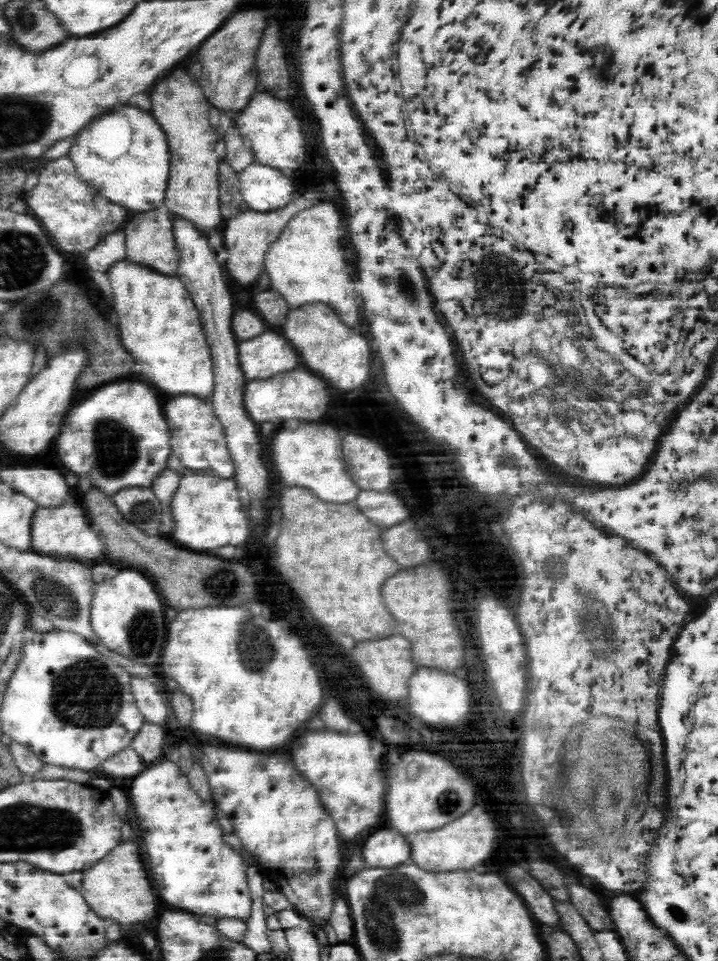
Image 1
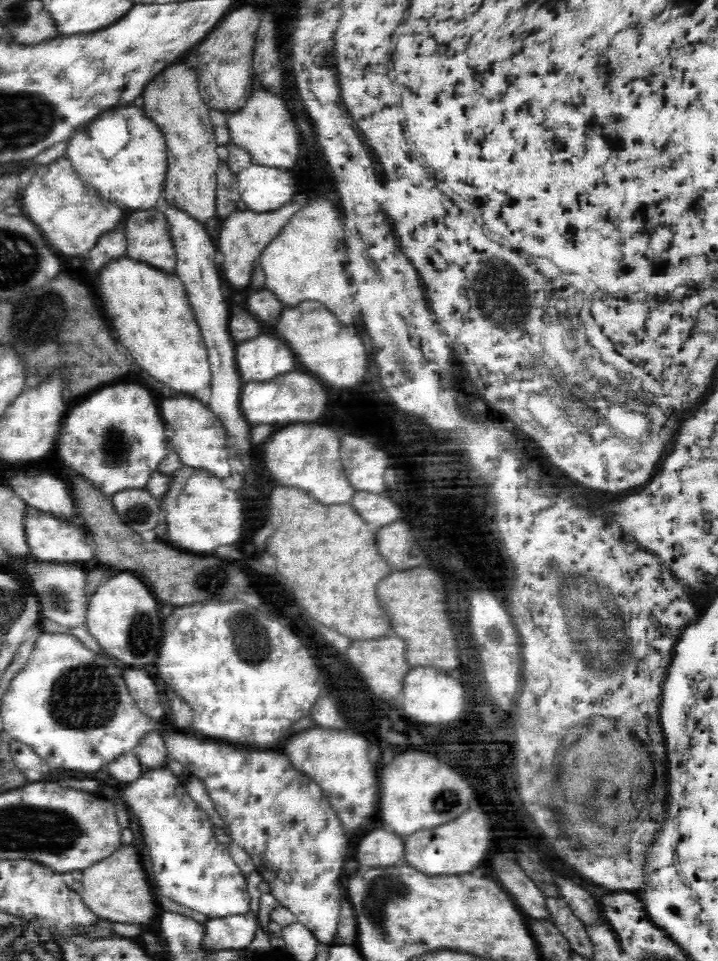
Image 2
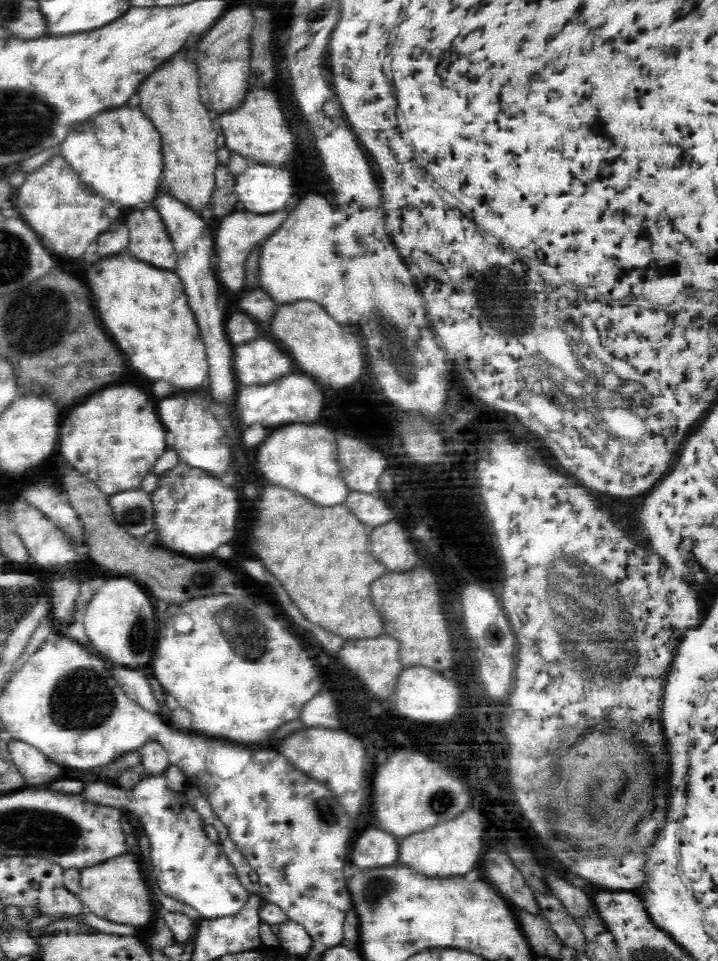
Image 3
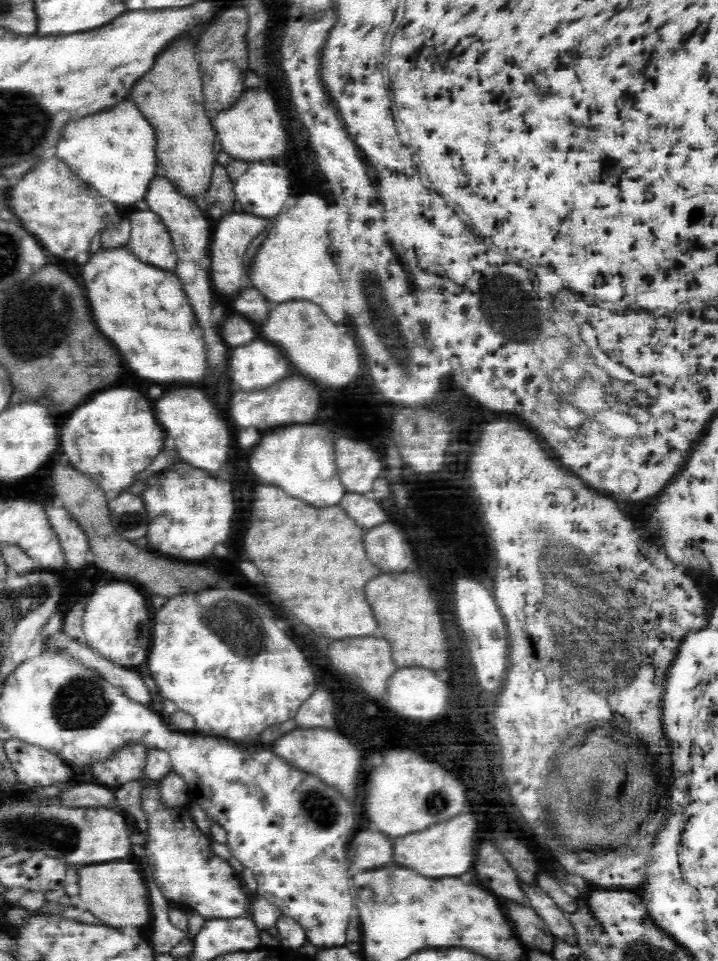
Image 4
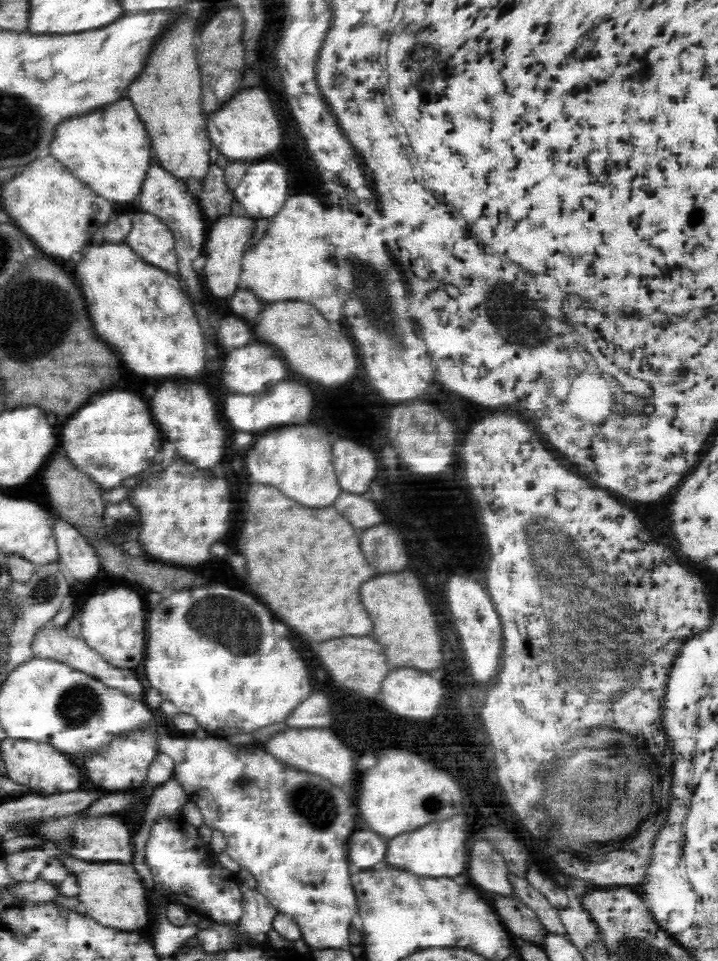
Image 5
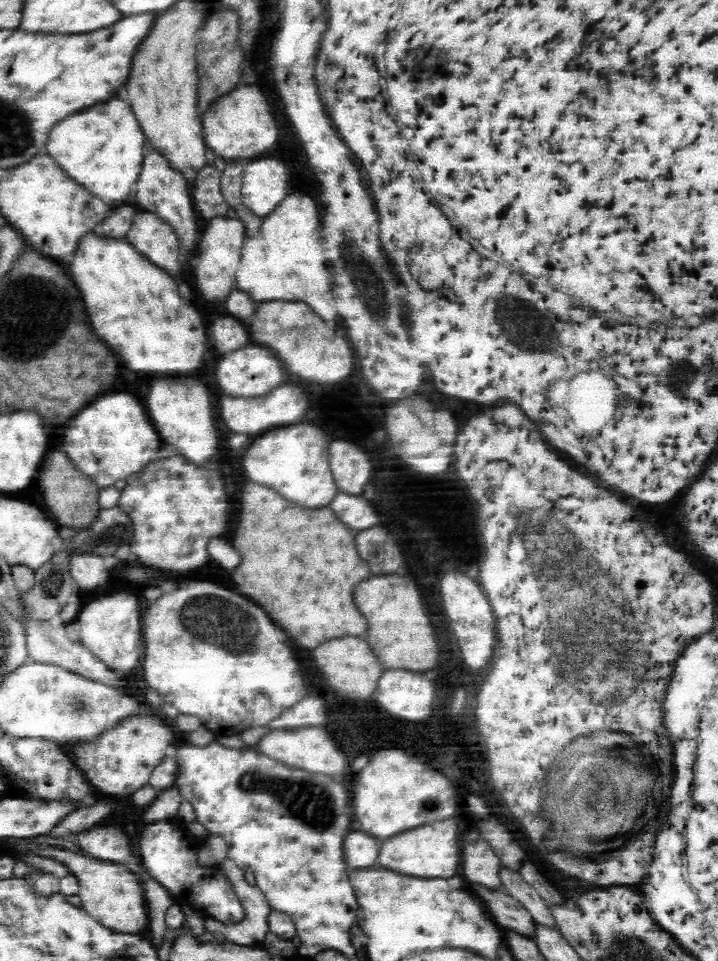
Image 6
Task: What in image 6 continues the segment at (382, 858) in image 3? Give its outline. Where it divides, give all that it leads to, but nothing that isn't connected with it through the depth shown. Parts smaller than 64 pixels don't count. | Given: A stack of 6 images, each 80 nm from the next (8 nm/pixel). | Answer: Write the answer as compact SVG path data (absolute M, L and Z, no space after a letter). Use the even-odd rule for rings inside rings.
M350 832L348 838L344 838L344 863L347 872L376 864L379 844L376 837L372 838L366 832Z

